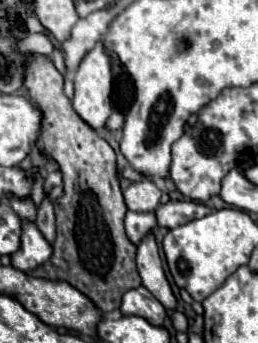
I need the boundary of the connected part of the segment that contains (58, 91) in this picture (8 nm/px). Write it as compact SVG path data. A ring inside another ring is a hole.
M32 59L28 75L24 75L24 95L40 107L44 127L40 127L40 145L58 161L64 175L64 193L54 201L56 239L52 257L32 271L34 277L62 279L72 283L80 293L90 297L104 313L120 307L120 299L128 289L138 287L136 247L126 237L124 215L126 203L120 189L116 155L108 141L88 127L76 115L72 101L62 91L64 75L50 59Z

